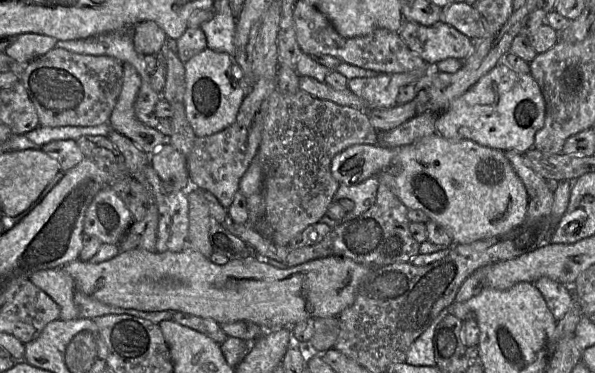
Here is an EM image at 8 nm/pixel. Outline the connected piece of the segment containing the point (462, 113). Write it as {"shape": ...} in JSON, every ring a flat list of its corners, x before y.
{"shape":[[500,62,482,76,471,88,455,98,435,122,436,134,449,140,471,140,479,145,501,151,523,154,531,149,536,133,545,121,545,100,538,83,529,74,518,74]]}

